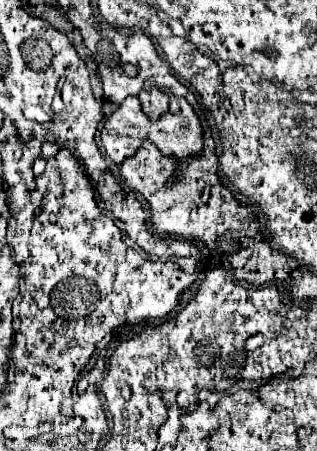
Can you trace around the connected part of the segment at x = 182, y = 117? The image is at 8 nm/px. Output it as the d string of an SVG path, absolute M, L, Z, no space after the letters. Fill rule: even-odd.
M175 95L169 97L169 109L157 121L151 121L143 113L137 97L127 97L121 103L121 107L105 121L101 137L103 137L107 155L117 165L121 165L125 159L133 157L143 141L151 141L165 157L175 157L179 161L203 155L203 147L205 147L203 145L203 127L201 127L197 113L193 111L193 107L189 105L189 101L185 97L175 97Z

